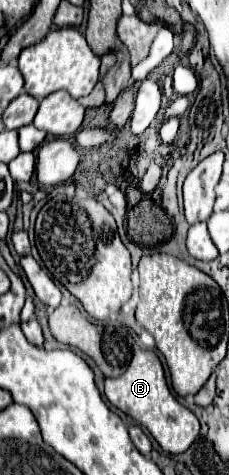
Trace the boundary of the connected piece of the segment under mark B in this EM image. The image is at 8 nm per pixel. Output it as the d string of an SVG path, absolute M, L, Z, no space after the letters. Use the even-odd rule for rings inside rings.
M151 350L133 352L129 368L119 378L105 378L105 396L115 408L131 416L137 424L145 426L151 432L151 436L159 442L159 446L169 454L185 452L199 434L197 416L173 398L165 382L163 366L157 354Z

